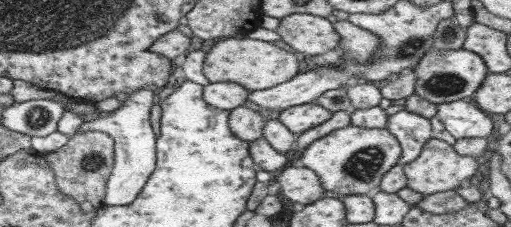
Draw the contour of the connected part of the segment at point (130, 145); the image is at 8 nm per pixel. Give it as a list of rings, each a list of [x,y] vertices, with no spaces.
[[[139,88],[139,90],[135,90],[131,93],[127,94],[127,97],[125,97],[124,101],[119,102],[119,106],[115,108],[115,110],[111,110],[109,112],[109,115],[105,117],[92,117],[86,119],[81,125],[79,125],[79,129],[73,134],[77,134],[77,132],[86,132],[86,131],[96,131],[96,132],[103,132],[106,133],[111,139],[114,141],[114,160],[112,163],[112,171],[109,174],[105,191],[104,191],[104,197],[103,197],[103,205],[109,206],[109,207],[115,207],[115,206],[122,206],[122,205],[129,205],[136,197],[137,194],[141,191],[141,188],[145,185],[145,182],[147,181],[147,178],[151,175],[151,172],[153,171],[155,167],[155,153],[156,153],[156,147],[155,147],[155,140],[156,137],[153,134],[153,129],[151,128],[151,123],[149,122],[149,108],[151,107],[153,103],[153,90],[147,89],[147,88]]]

